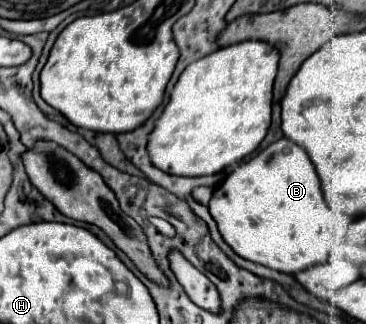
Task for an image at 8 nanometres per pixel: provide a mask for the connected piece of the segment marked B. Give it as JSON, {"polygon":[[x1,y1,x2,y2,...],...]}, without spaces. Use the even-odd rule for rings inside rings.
{"polygon":[[287,137,271,143,259,155,241,163,215,189,215,193,209,201,209,211,217,223,221,237,227,241,227,245,247,261,293,275,307,267,325,263,329,257,333,215,323,199,323,191,319,185,319,177,313,171,313,163,309,161,307,153]]}

